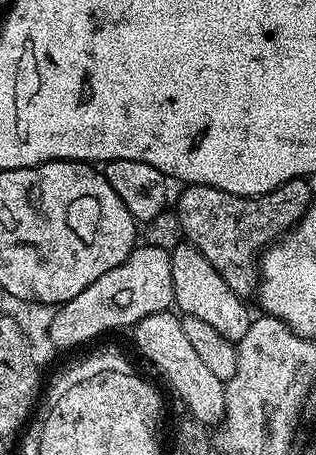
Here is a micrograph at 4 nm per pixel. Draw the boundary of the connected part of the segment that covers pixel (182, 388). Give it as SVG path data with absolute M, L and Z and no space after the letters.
M174 311L148 315L135 323L133 333L135 347L158 368L159 375L170 384L171 391L186 404L186 413L201 425L217 426L226 414L226 387L196 355L184 335L182 317Z

